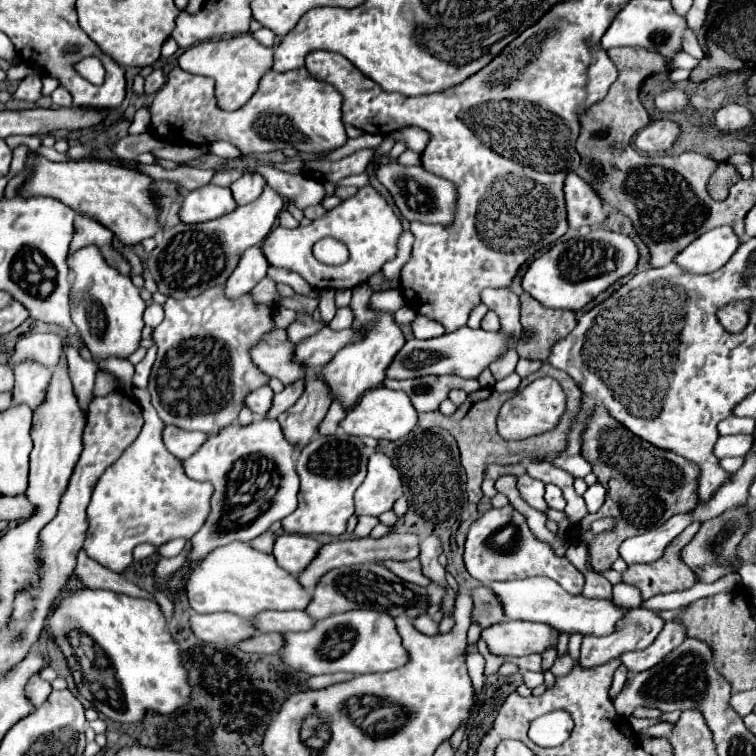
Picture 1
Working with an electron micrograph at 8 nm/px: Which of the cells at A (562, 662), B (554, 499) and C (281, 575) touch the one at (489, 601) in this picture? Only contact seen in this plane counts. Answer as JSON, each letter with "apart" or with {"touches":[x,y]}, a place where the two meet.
{"A":"apart","B":"apart","C":"apart"}

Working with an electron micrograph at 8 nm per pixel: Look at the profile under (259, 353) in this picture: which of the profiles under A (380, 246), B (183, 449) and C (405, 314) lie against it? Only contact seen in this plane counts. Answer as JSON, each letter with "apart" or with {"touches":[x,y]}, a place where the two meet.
{"A":"apart","B":"apart","C":"apart"}

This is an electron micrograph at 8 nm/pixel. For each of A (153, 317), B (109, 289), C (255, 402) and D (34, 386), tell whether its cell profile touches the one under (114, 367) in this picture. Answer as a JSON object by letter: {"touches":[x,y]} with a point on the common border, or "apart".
{"A":"apart","B":{"touches":[101,359]},"C":"apart","D":"apart"}

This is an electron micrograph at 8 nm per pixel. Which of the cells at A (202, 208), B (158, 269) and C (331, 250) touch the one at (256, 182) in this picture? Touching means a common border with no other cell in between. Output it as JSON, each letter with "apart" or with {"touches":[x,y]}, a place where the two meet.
{"A":{"touches":[232,196]},"B":{"touches":[254,199]},"C":"apart"}

